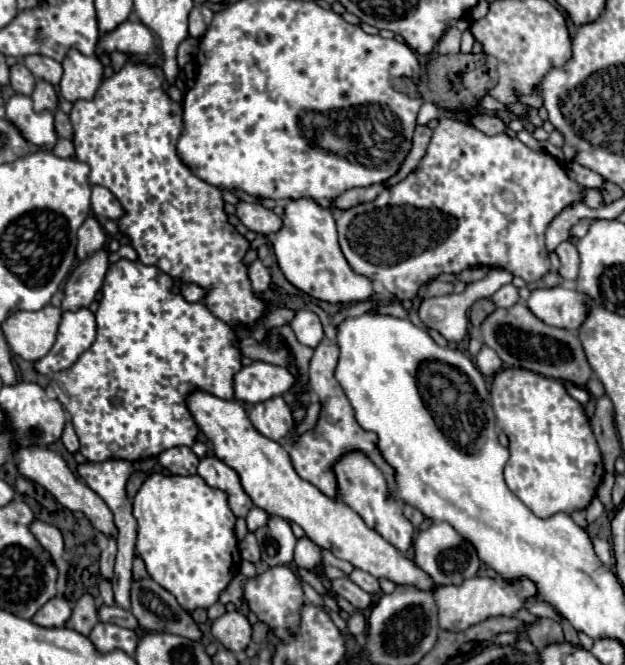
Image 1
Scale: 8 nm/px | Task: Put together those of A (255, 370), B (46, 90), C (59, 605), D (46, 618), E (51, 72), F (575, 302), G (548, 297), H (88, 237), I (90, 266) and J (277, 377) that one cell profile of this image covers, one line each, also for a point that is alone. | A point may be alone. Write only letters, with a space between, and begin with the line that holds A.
A J
B
C D
E
F G
H
I

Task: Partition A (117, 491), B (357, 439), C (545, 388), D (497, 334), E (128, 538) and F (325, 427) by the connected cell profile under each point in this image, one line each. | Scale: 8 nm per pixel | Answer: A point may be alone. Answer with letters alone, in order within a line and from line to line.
A E
B F
C
D

